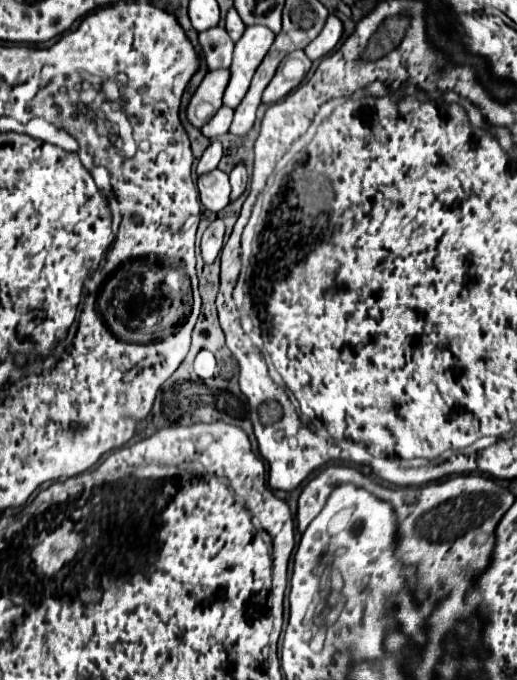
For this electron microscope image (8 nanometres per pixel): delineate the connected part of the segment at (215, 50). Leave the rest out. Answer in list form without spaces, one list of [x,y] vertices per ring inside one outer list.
[[[211,27],[203,33],[199,33],[199,47],[201,47],[201,53],[205,57],[209,71],[229,69],[233,41],[223,27]]]

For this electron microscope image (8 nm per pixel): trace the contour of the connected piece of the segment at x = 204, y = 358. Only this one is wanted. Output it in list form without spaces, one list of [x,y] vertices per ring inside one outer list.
[[[203,349],[197,353],[195,357],[195,373],[201,377],[201,379],[207,379],[215,373],[215,357],[211,351]]]

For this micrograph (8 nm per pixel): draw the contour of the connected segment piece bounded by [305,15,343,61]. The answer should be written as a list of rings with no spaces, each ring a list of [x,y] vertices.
[[[329,15],[323,31],[305,47],[307,57],[311,61],[317,61],[317,59],[323,59],[325,55],[329,55],[337,47],[339,39],[341,39],[341,33],[343,33],[341,21],[335,15]]]

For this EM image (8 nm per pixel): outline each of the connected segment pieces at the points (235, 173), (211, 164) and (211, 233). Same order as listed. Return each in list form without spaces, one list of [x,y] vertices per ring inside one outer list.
[[[237,165],[233,171],[231,171],[231,203],[245,191],[245,185],[247,185],[247,171],[243,165]]]
[[[213,141],[213,143],[205,149],[203,157],[201,157],[201,159],[199,159],[199,163],[197,163],[197,175],[203,175],[203,173],[213,171],[213,169],[219,165],[221,155],[223,155],[221,143],[219,143],[219,141]]]
[[[215,219],[205,229],[205,233],[201,237],[201,257],[203,257],[205,265],[211,265],[217,259],[217,255],[223,247],[223,233],[225,233],[225,225],[219,219]]]

